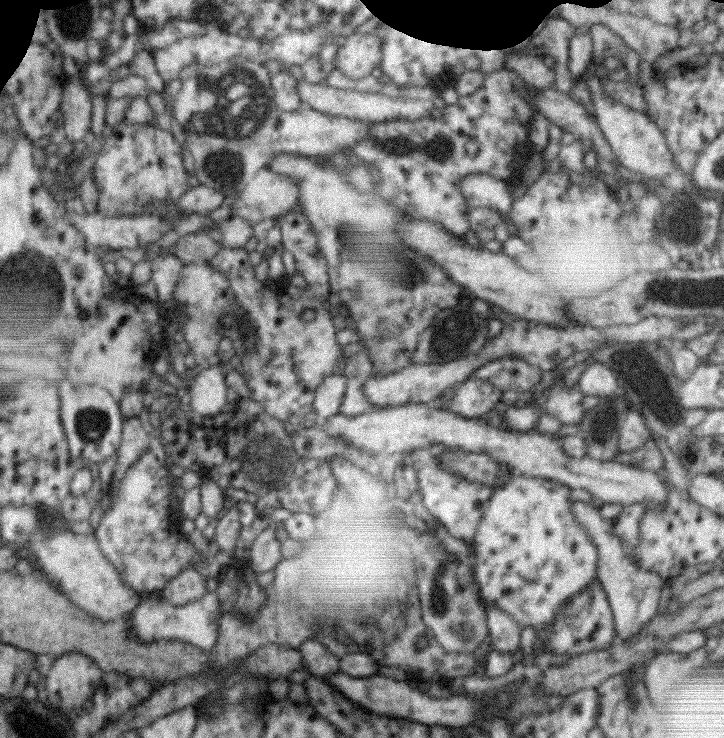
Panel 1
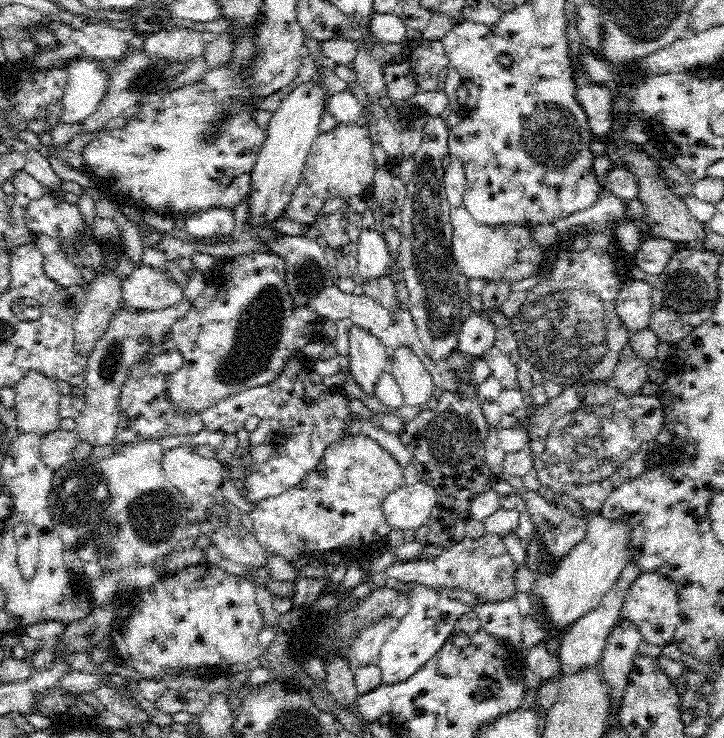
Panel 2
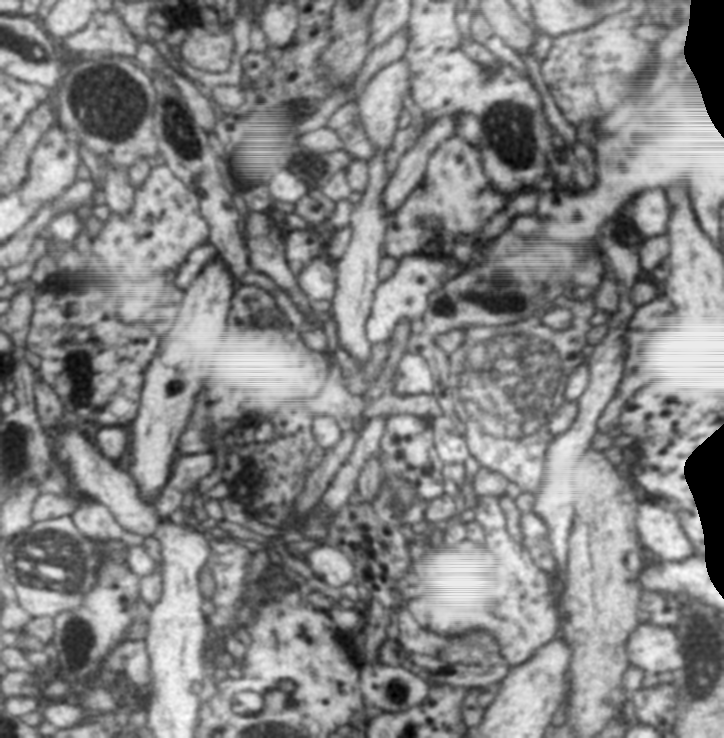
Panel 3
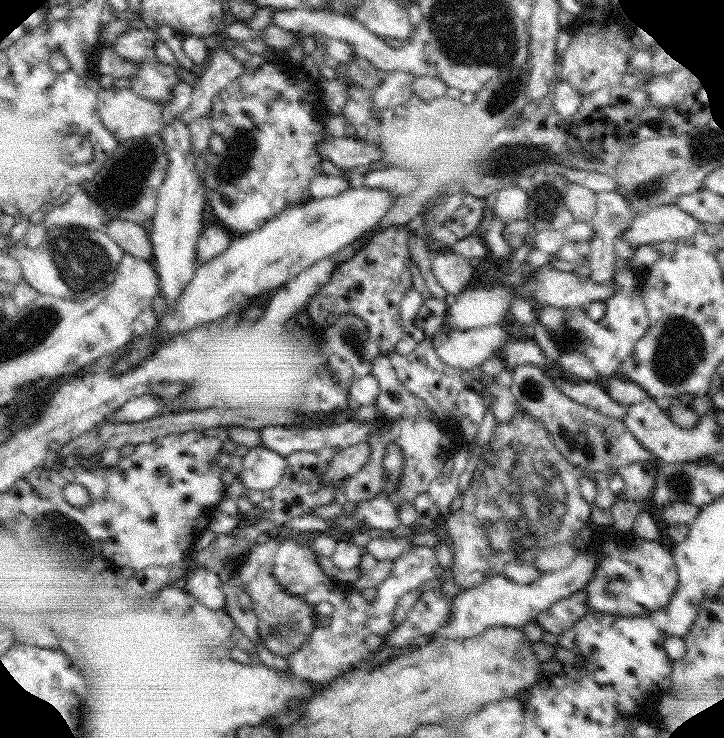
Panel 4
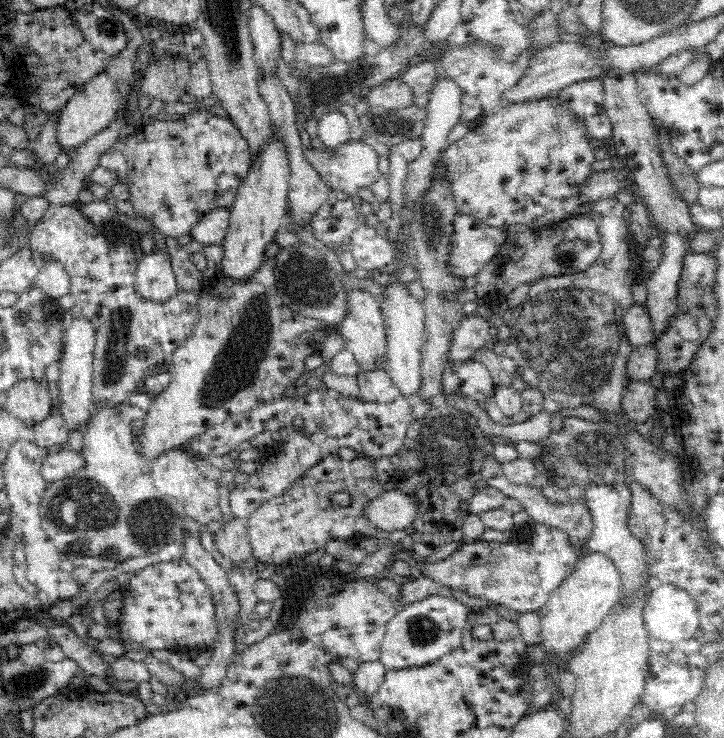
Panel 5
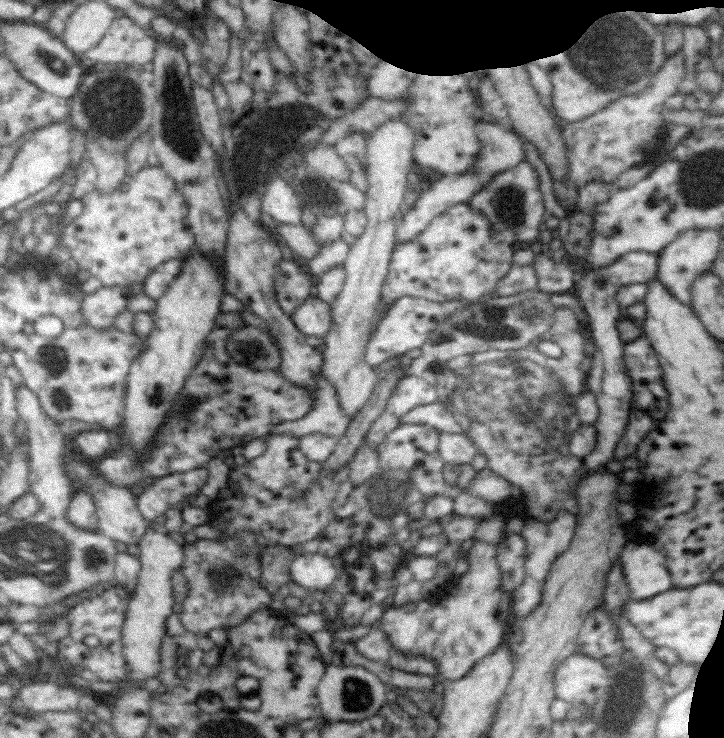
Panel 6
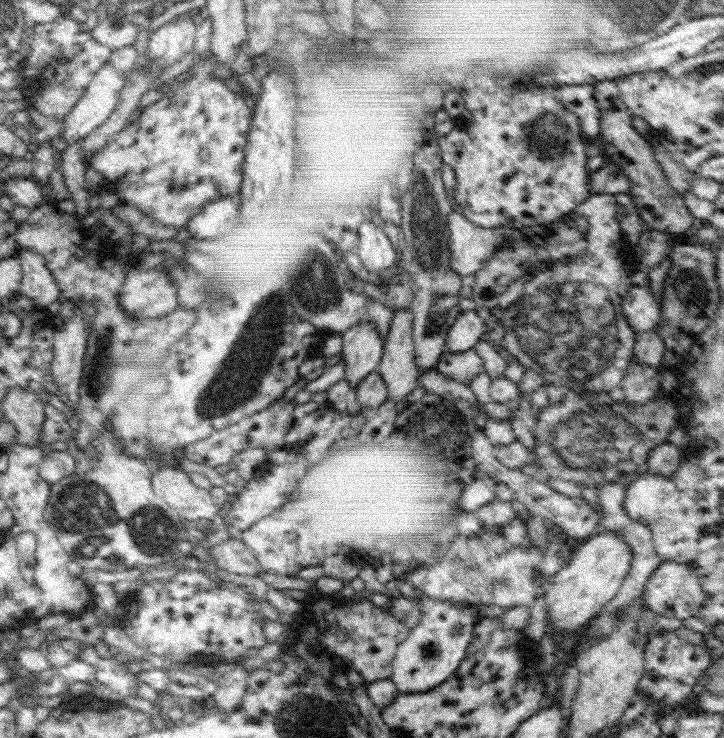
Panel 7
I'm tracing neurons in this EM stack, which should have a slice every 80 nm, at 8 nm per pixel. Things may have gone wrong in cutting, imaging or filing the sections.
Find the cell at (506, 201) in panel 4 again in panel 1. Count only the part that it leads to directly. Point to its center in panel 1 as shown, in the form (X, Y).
(597, 381)

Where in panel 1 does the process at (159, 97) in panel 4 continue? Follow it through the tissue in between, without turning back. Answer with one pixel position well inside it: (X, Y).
(415, 50)

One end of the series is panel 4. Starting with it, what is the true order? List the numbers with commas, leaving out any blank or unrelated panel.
4, 3, 6, 1, 5, 7, 2

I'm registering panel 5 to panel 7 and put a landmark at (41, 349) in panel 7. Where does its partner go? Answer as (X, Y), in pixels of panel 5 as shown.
(54, 343)

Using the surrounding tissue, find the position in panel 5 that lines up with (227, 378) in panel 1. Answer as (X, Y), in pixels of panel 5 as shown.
(366, 495)

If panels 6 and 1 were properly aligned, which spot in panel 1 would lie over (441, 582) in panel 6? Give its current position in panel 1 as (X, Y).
(182, 519)

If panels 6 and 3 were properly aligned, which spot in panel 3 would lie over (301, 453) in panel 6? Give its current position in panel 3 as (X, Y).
(312, 434)

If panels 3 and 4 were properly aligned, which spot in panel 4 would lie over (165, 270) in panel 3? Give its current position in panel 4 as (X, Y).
(369, 153)

